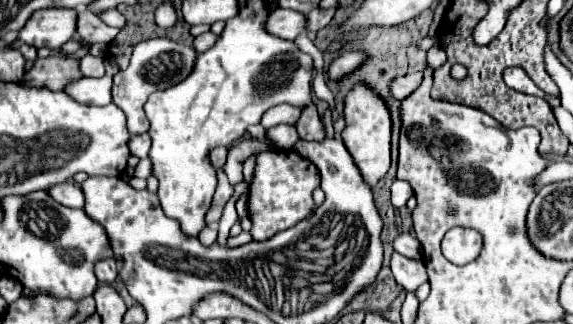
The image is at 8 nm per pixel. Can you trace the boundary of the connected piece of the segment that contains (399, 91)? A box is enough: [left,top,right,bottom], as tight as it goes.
[392,72,424,100]

